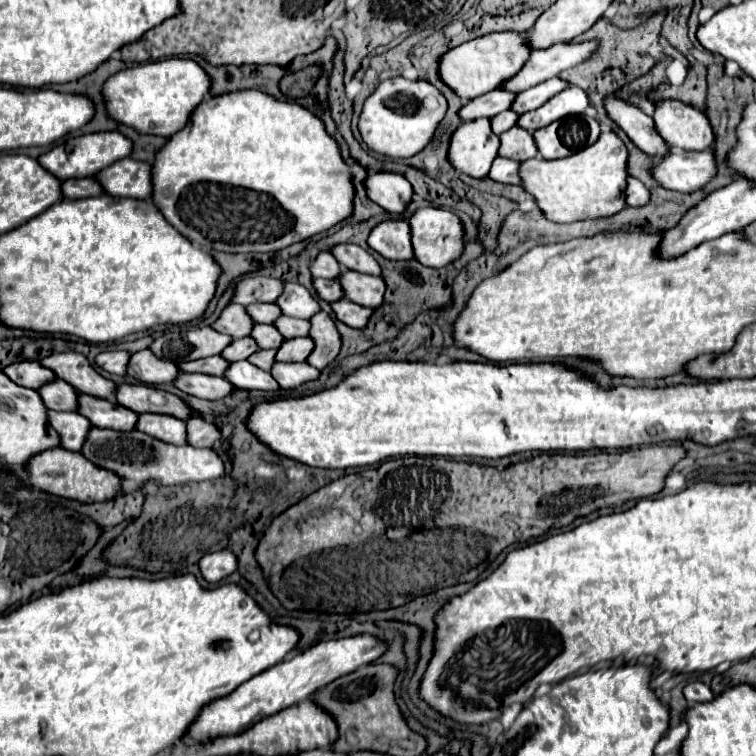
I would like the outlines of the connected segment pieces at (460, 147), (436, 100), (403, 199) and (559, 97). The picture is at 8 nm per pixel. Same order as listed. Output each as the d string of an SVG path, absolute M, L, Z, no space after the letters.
M478 118L470 122L462 122L448 146L448 162L456 172L468 174L472 178L488 176L488 168L498 154L500 140L490 128L490 120Z
M398 76L384 80L366 98L358 118L358 130L370 150L390 158L410 158L432 140L436 126L444 118L444 112L446 100L436 88L432 88L432 84Z
M378 172L370 174L364 180L366 196L392 214L402 214L412 198L412 186L408 180L402 180L400 174Z
M570 86L564 92L552 96L538 110L522 114L516 124L532 134L538 128L548 126L550 122L554 122L558 118L572 116L572 114L584 114L586 108L588 108L588 96L586 96L586 92L580 90L580 88L576 88L576 86Z

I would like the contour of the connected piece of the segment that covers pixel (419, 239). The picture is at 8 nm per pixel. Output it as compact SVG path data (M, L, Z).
M418 208L410 218L410 236L412 236L412 248L414 258L420 260L420 264L430 268L442 268L456 260L464 246L464 228L456 214L442 208Z

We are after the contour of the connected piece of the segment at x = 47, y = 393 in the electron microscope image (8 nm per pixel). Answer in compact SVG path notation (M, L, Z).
M52 380L38 388L38 394L48 410L76 410L76 388L64 380Z

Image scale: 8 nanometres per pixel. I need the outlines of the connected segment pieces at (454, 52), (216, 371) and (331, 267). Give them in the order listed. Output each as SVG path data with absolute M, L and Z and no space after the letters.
M516 32L486 34L442 54L438 62L438 74L440 80L448 88L452 88L460 98L470 100L482 96L484 92L496 90L504 80L512 78L526 64L528 56L530 56L530 48L524 40L524 34L516 34Z
M210 356L204 360L192 360L192 362L178 362L180 372L200 372L210 376L222 376L224 368L228 368L228 362L222 356Z
M322 250L310 264L310 272L314 278L336 278L340 276L340 272L344 272L340 268L340 264L336 264L336 258L328 252Z

